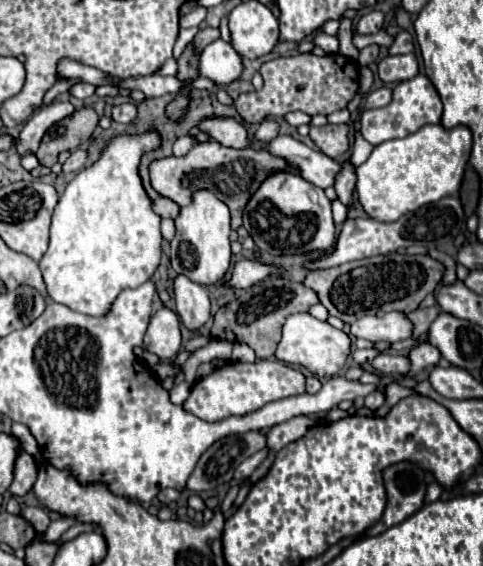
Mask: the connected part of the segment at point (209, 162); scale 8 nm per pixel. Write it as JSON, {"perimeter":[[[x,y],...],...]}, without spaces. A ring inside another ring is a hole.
{"perimeter":[[[218,141],[196,143],[188,155],[184,157],[170,155],[170,157],[154,159],[148,167],[152,187],[162,197],[172,199],[180,207],[188,205],[190,195],[198,189],[214,191],[218,199],[222,199],[230,207],[232,229],[238,229],[242,225],[242,209],[248,203],[250,195],[258,189],[258,183],[262,183],[262,179],[276,169],[288,169],[292,173],[298,173],[292,167],[286,167],[282,159],[274,159],[272,155],[266,155],[266,151],[262,149],[230,149],[230,147],[222,147]],[[246,173],[248,173],[248,185],[246,185]]]}

